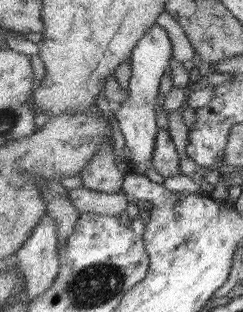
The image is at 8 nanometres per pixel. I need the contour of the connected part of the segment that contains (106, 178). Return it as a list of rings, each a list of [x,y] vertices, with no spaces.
[[[101,144],[98,154],[80,171],[83,187],[87,189],[115,193],[122,191],[124,174],[117,169],[113,144]]]

